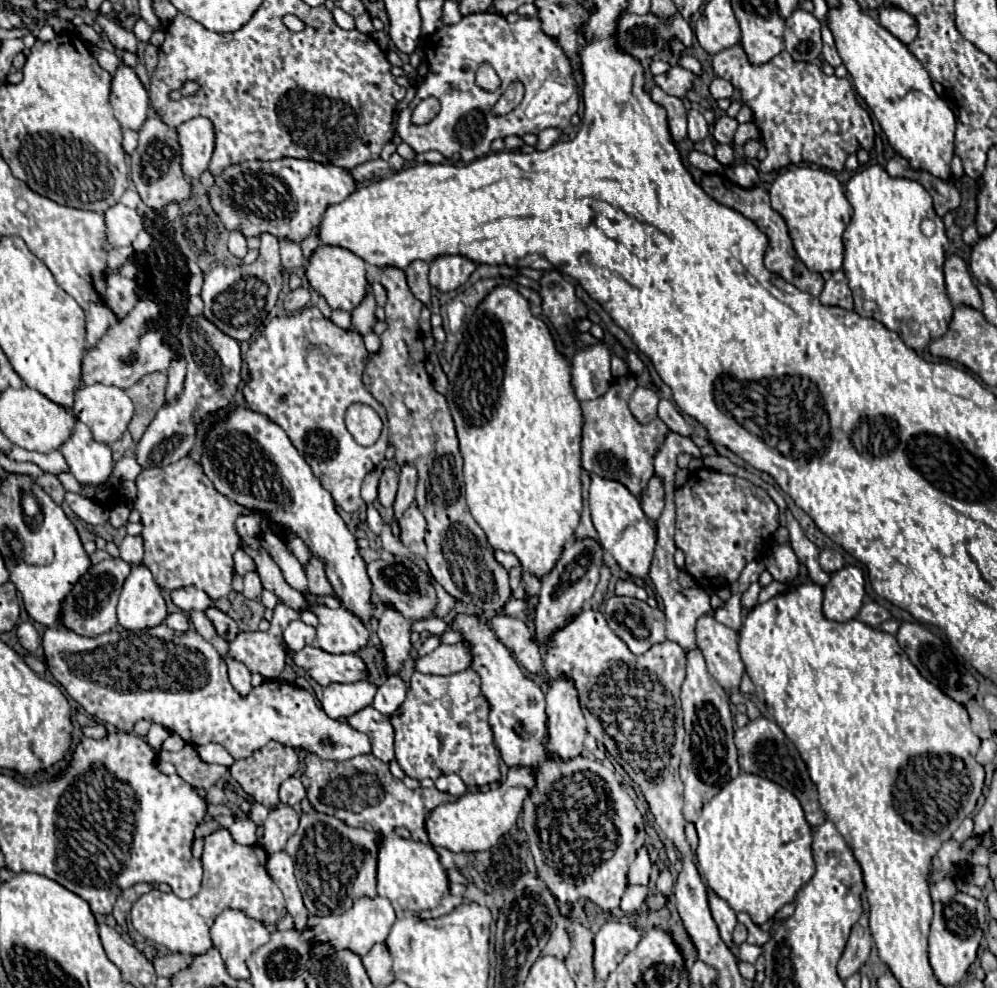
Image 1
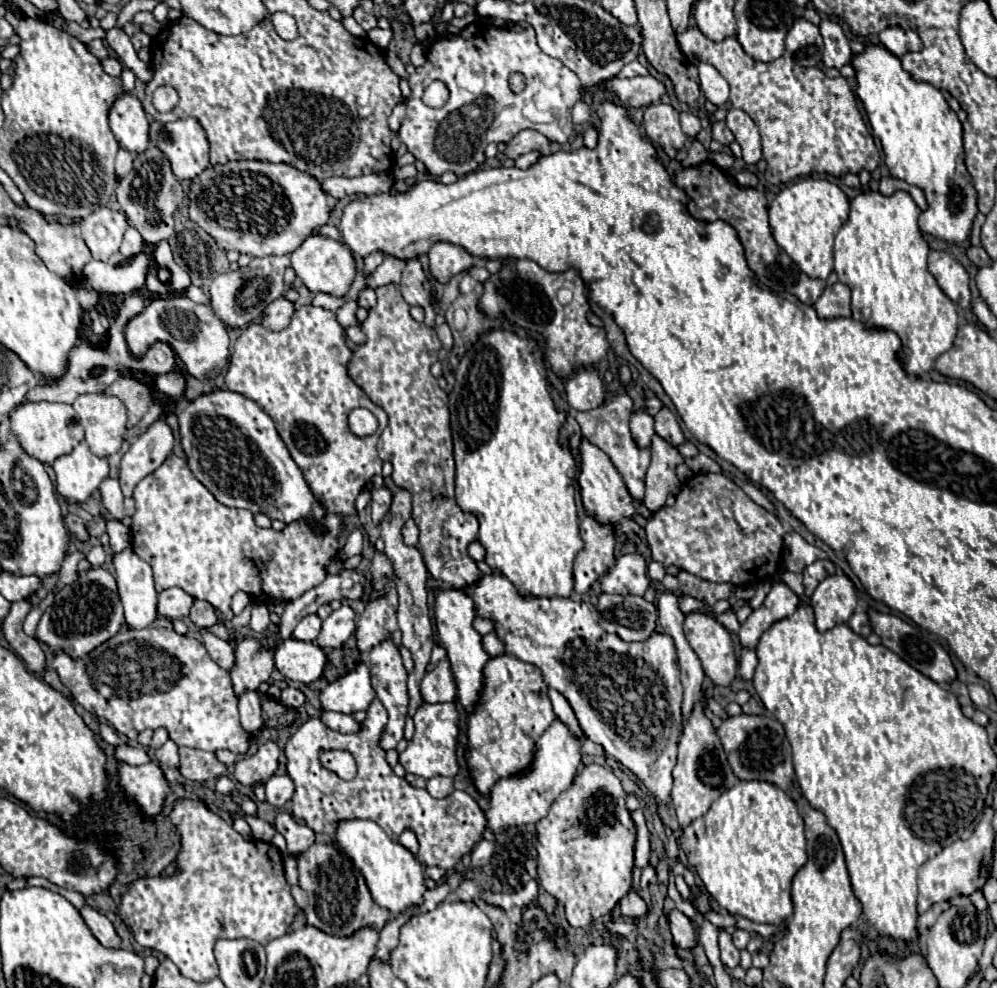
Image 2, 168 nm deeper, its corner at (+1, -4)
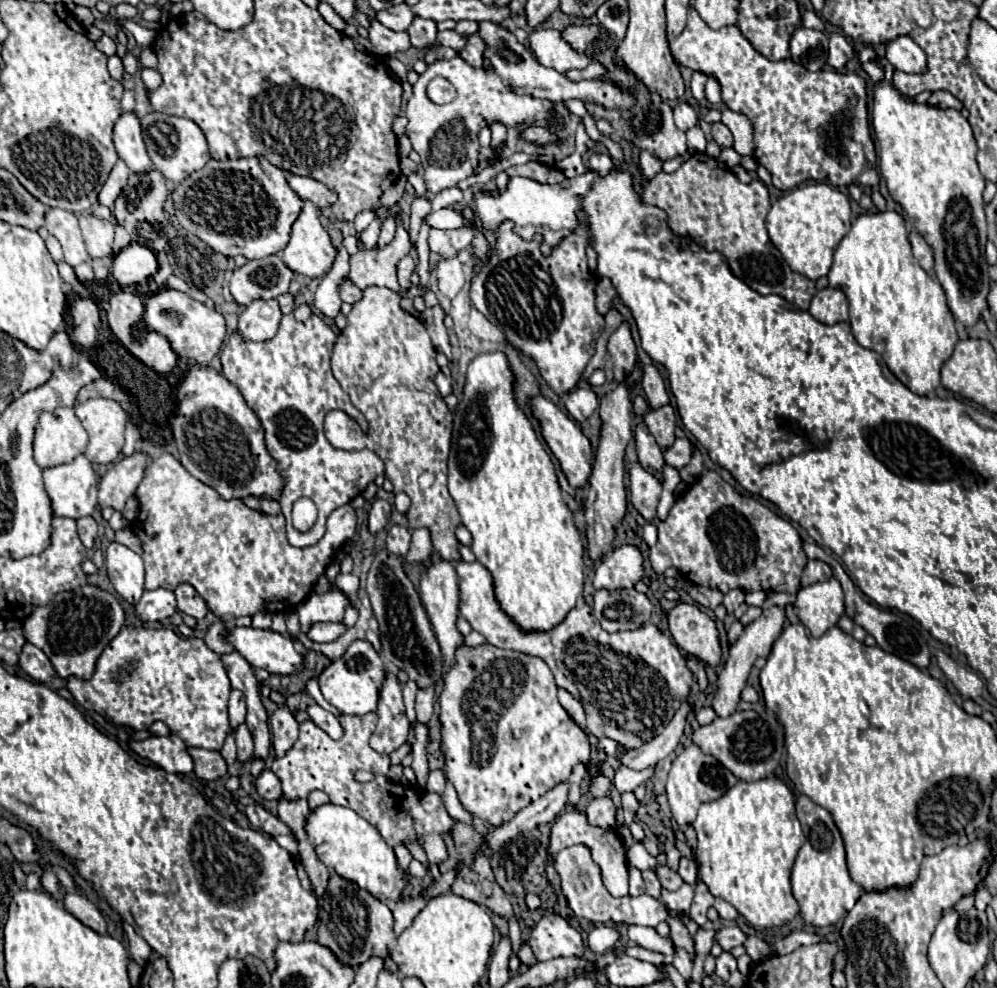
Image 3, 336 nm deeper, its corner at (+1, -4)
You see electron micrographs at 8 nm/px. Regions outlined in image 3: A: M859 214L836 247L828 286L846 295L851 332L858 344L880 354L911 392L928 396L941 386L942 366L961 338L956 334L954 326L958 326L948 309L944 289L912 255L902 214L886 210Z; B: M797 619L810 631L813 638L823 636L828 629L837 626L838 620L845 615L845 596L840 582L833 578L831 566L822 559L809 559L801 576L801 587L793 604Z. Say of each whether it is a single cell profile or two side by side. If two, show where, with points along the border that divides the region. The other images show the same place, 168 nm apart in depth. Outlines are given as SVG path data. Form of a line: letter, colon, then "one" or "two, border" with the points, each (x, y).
A: one
B: two, border (832, 577), (816, 581), (801, 587)

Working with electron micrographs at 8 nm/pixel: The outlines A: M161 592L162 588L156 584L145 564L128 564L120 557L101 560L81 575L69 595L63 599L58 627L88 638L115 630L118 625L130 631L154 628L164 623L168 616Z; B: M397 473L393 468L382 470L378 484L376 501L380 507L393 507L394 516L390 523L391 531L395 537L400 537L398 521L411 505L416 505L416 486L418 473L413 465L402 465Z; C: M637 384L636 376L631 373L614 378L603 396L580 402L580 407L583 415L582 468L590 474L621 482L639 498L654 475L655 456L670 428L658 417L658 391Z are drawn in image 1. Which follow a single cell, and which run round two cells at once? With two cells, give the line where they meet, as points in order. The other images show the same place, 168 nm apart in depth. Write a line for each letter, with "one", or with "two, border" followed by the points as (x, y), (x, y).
A: two, border (132, 565), (122, 583), (117, 598), (115, 613), (118, 624)
B: two, border (398, 473), (398, 485), (396, 496), (392, 503), (393, 506)
C: two, border (638, 386), (628, 399), (627, 404), (630, 413), (641, 423), (646, 423), (657, 416)

